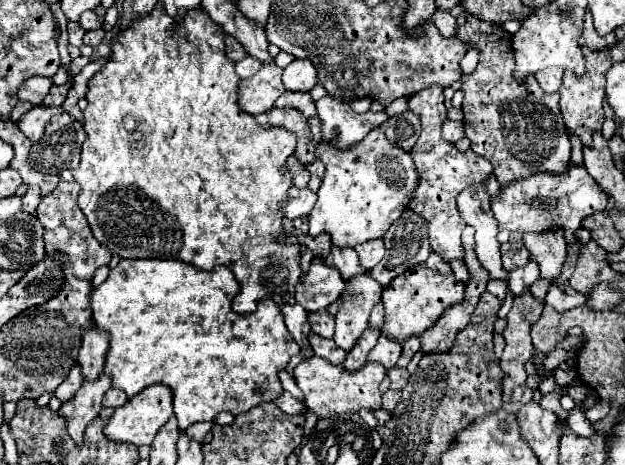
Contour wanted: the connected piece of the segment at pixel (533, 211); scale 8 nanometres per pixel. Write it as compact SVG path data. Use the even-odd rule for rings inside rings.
M570 161L568 173L538 173L524 181L512 181L500 187L500 193L492 197L492 213L500 229L510 231L544 231L548 227L562 227L568 231L566 241L574 243L574 229L582 225L582 219L590 213L604 211L608 195L596 185L584 165Z

